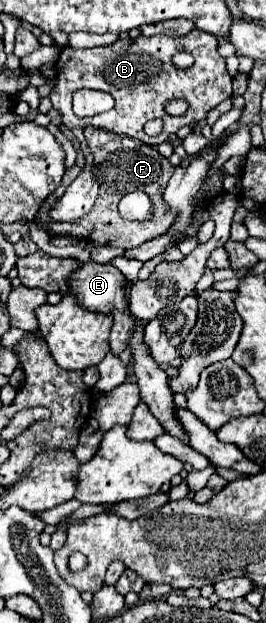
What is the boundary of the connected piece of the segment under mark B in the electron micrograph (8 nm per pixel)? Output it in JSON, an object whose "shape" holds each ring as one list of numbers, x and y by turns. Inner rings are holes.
{"shape":[[193,29,189,35,179,37,179,39,173,39,167,35,159,35,159,37,141,35,137,39,119,39,117,43,109,47,95,47,95,49,65,47,61,49,61,57,57,61,57,85,49,97,53,101,53,109,57,109,63,115,63,125,67,125,79,139,81,150,85,155,85,169,67,187,65,195,57,201,55,209,51,211,51,217,55,221,73,221,85,215,93,207,97,193,99,193,99,182,96,181,92,171,94,157,84,136,85,127,93,125,103,131,127,135,141,143,157,147,159,143,167,141,169,135,177,133,183,125,205,119,213,107,217,107,221,101,231,97,231,75,227,73,225,59,219,55,217,47,219,47,217,37,207,35,205,31],[181,49,189,51,195,57,195,65,189,67,187,71,179,71,171,63,171,57],[77,89,107,91,113,95,115,107,107,113,101,113,99,117,79,119,71,111,71,97],[169,99,185,99,189,103,187,113,181,117,169,117,163,111,163,105],[151,119,163,121,163,131,159,137,147,137,143,133,143,125]]}

